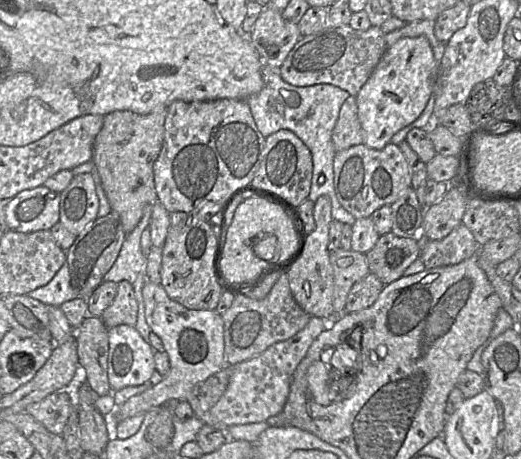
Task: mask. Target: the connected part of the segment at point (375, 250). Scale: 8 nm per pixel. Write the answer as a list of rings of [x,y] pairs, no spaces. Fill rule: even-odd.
[[[390,232],[380,236],[375,246],[365,255],[370,273],[375,274],[386,285],[401,278],[404,271],[420,258],[420,247],[414,238],[399,237]]]

